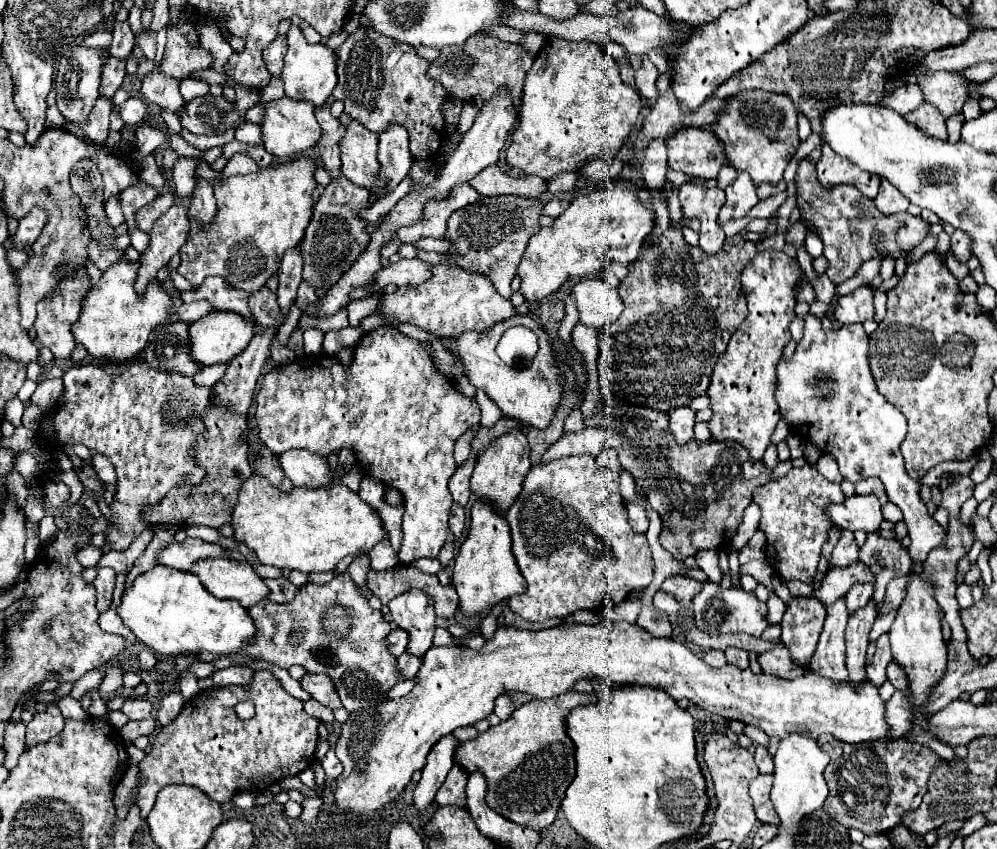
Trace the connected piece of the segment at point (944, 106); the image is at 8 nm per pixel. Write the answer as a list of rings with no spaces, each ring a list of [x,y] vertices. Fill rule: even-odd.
[[[932,72],[918,84],[924,100],[934,104],[944,116],[958,114],[970,98],[970,82],[958,72]]]

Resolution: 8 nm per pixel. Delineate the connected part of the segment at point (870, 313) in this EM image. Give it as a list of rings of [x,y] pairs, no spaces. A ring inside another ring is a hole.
[[[860,286],[852,294],[838,298],[834,306],[834,318],[842,324],[866,322],[874,318],[874,290],[870,286]]]

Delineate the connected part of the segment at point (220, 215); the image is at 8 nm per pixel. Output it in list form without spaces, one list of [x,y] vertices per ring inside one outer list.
[[[298,156],[290,162],[260,168],[254,174],[246,176],[232,176],[228,180],[222,180],[216,184],[216,200],[218,200],[218,212],[216,218],[206,226],[198,228],[196,222],[190,226],[190,234],[186,244],[180,248],[182,262],[178,266],[178,272],[190,280],[194,286],[200,286],[206,276],[222,276],[226,278],[234,288],[254,292],[260,286],[266,284],[268,276],[278,272],[282,254],[290,248],[296,248],[304,236],[304,230],[312,218],[312,192],[318,186],[314,172],[318,164],[314,158],[308,156]]]

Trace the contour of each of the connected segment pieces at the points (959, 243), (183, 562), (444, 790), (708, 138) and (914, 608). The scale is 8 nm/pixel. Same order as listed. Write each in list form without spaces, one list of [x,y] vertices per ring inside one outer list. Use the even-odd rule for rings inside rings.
[[[956,230],[952,234],[950,244],[952,244],[952,250],[954,250],[954,254],[958,256],[960,262],[966,262],[972,256],[972,248],[970,248],[972,246],[972,238],[968,238],[968,234],[964,234],[962,230]]]
[[[186,538],[184,542],[172,542],[168,544],[160,556],[158,562],[176,570],[190,570],[194,562],[204,558],[226,558],[230,556],[220,544],[210,544],[200,538]]]
[[[454,762],[452,770],[448,772],[444,784],[440,786],[438,794],[436,794],[436,802],[440,806],[444,804],[456,804],[456,806],[466,806],[466,796],[464,796],[464,784],[466,784],[466,778],[468,778],[468,772],[464,772],[464,768]]]
[[[682,128],[667,140],[668,166],[696,178],[716,178],[724,162],[724,150],[708,128]]]
[[[914,562],[912,570],[908,572],[908,586],[906,596],[896,610],[896,620],[888,632],[890,644],[892,644],[892,656],[894,660],[904,668],[904,672],[910,678],[910,692],[914,704],[926,702],[930,688],[942,678],[946,670],[946,642],[942,638],[942,608],[934,598],[936,584],[924,576],[924,566]]]

